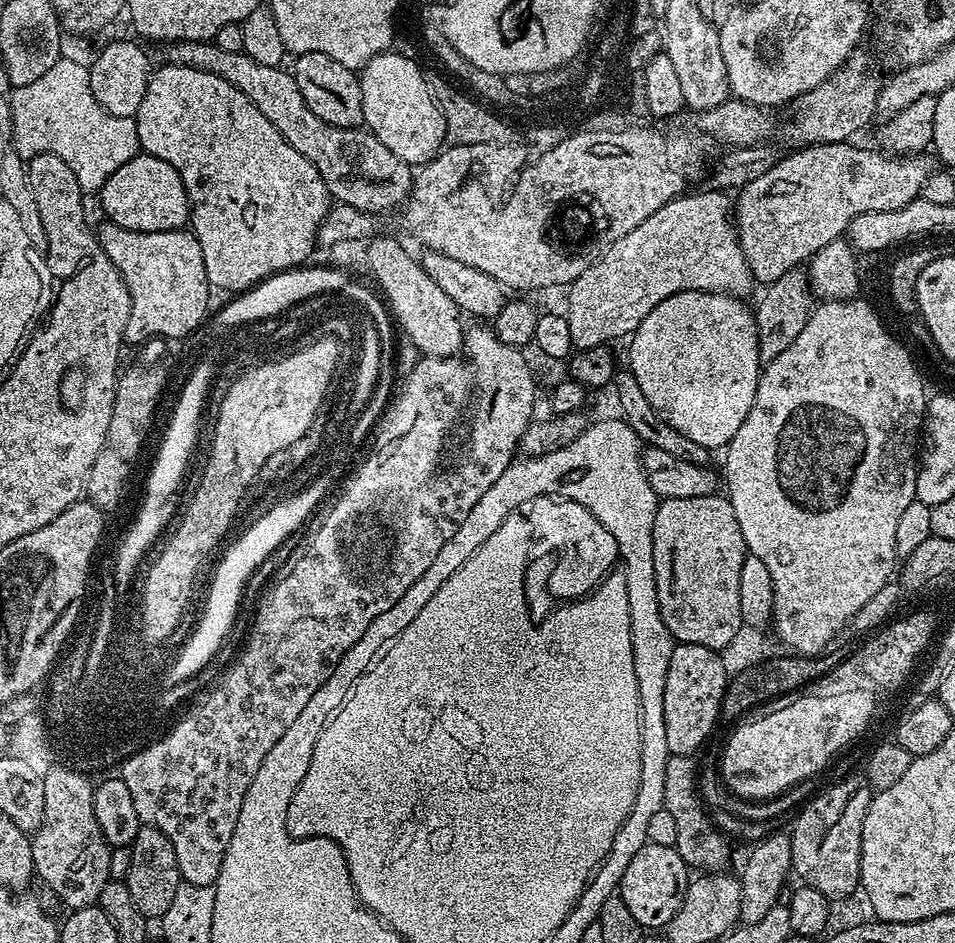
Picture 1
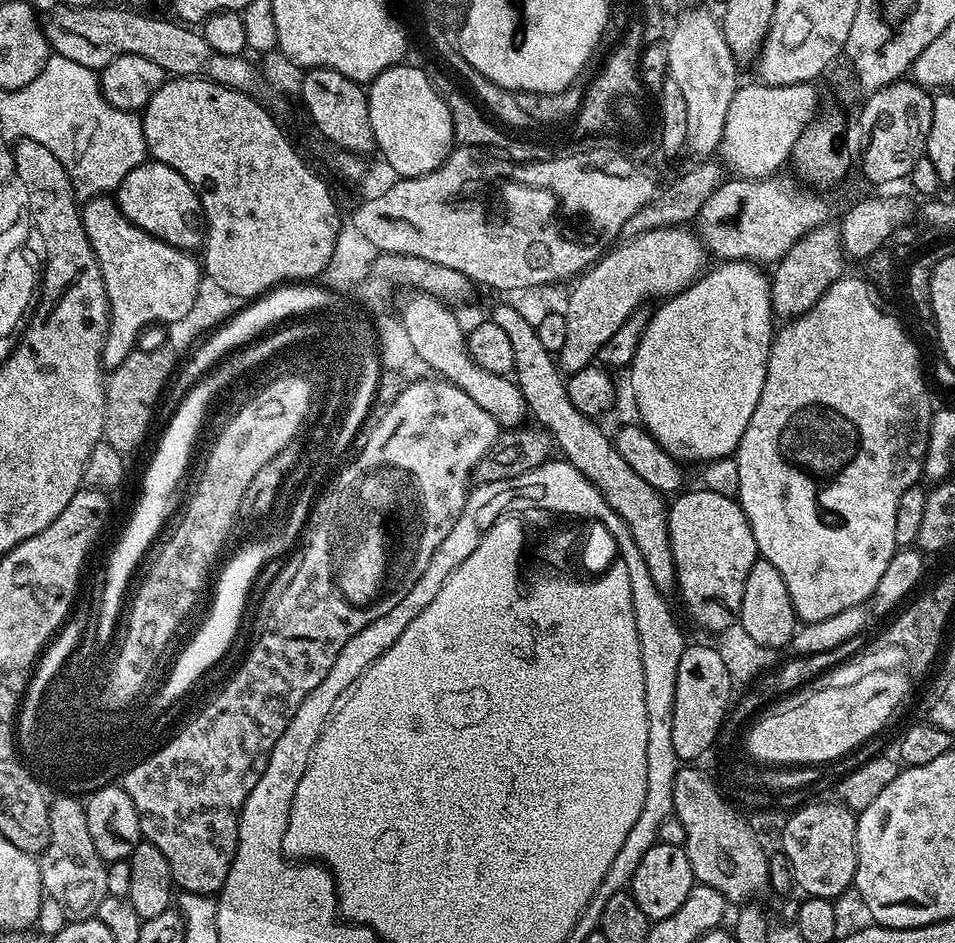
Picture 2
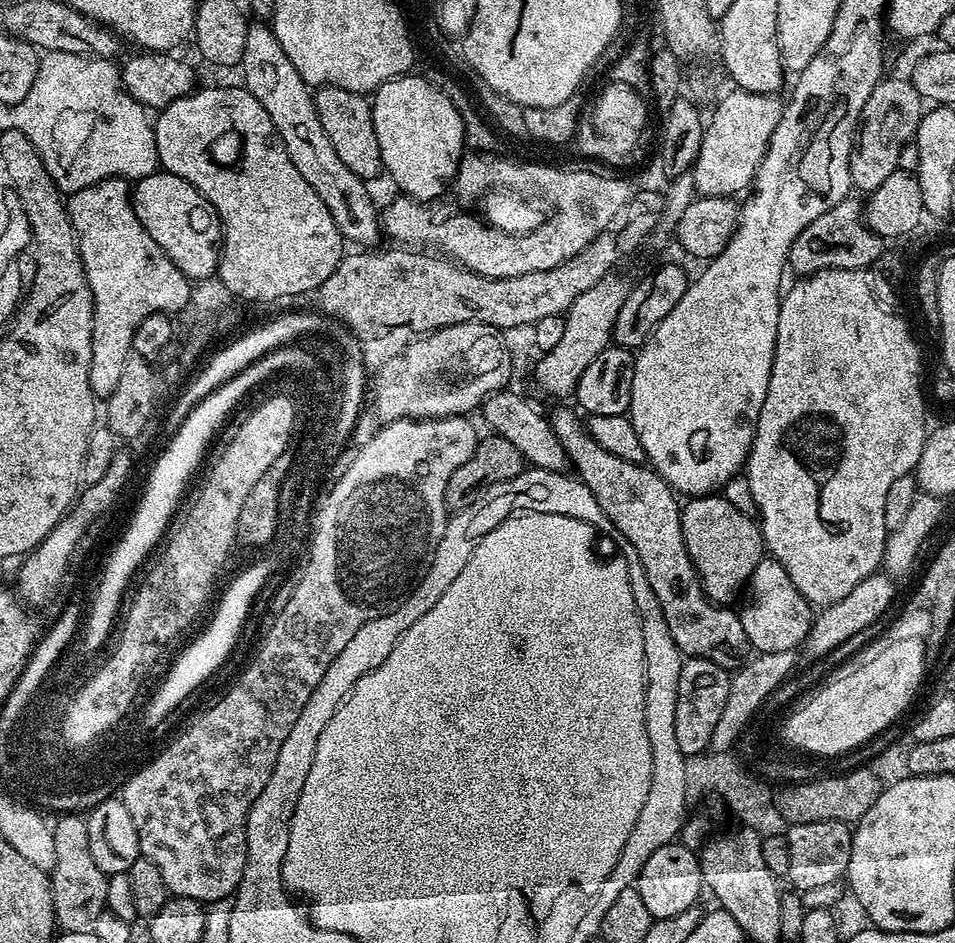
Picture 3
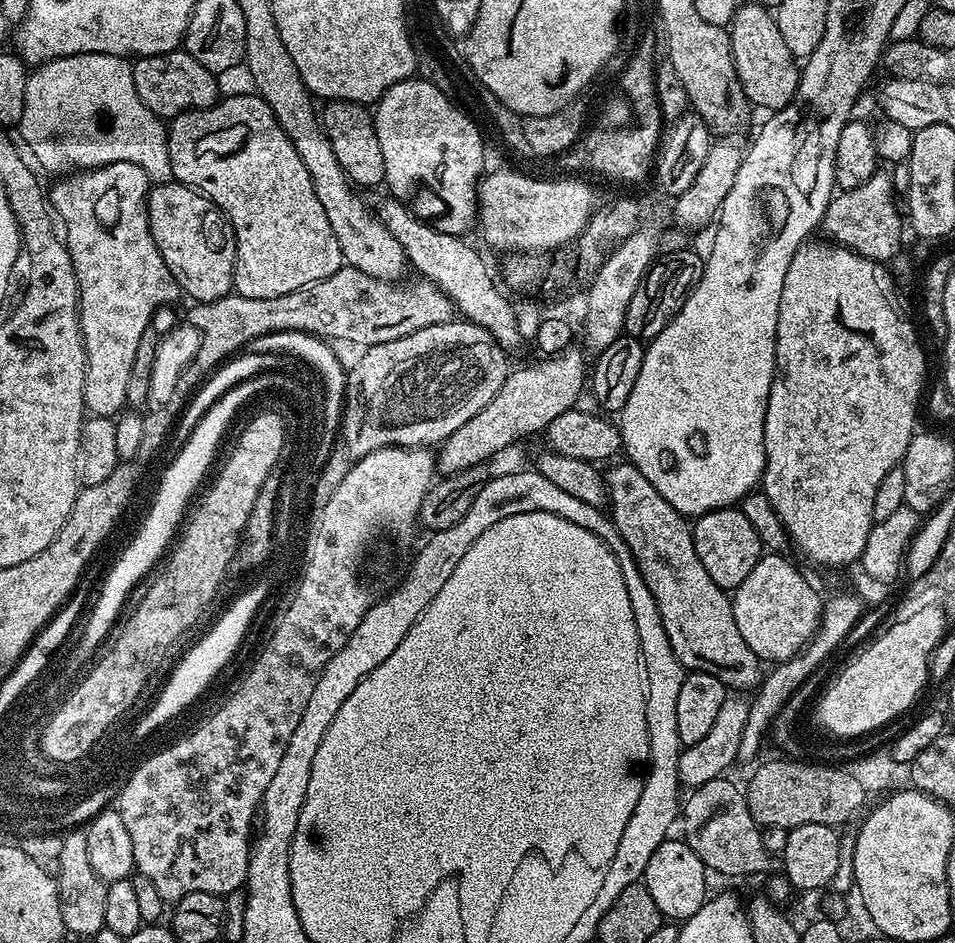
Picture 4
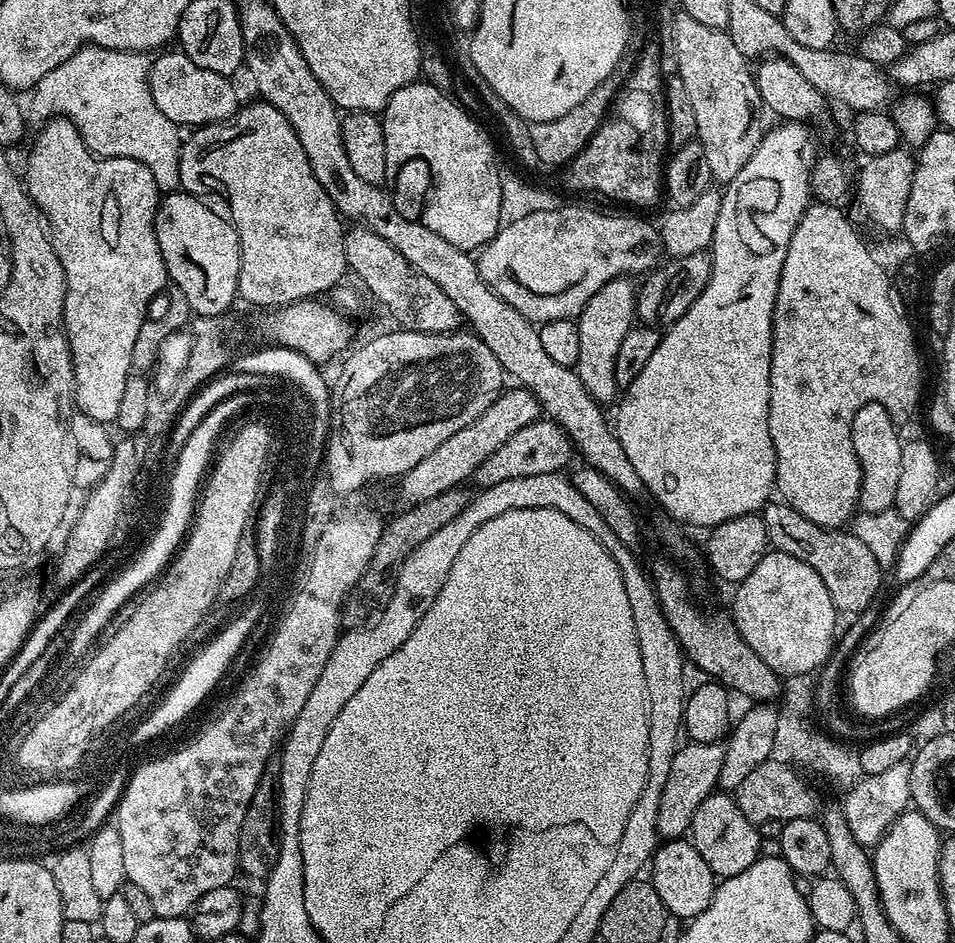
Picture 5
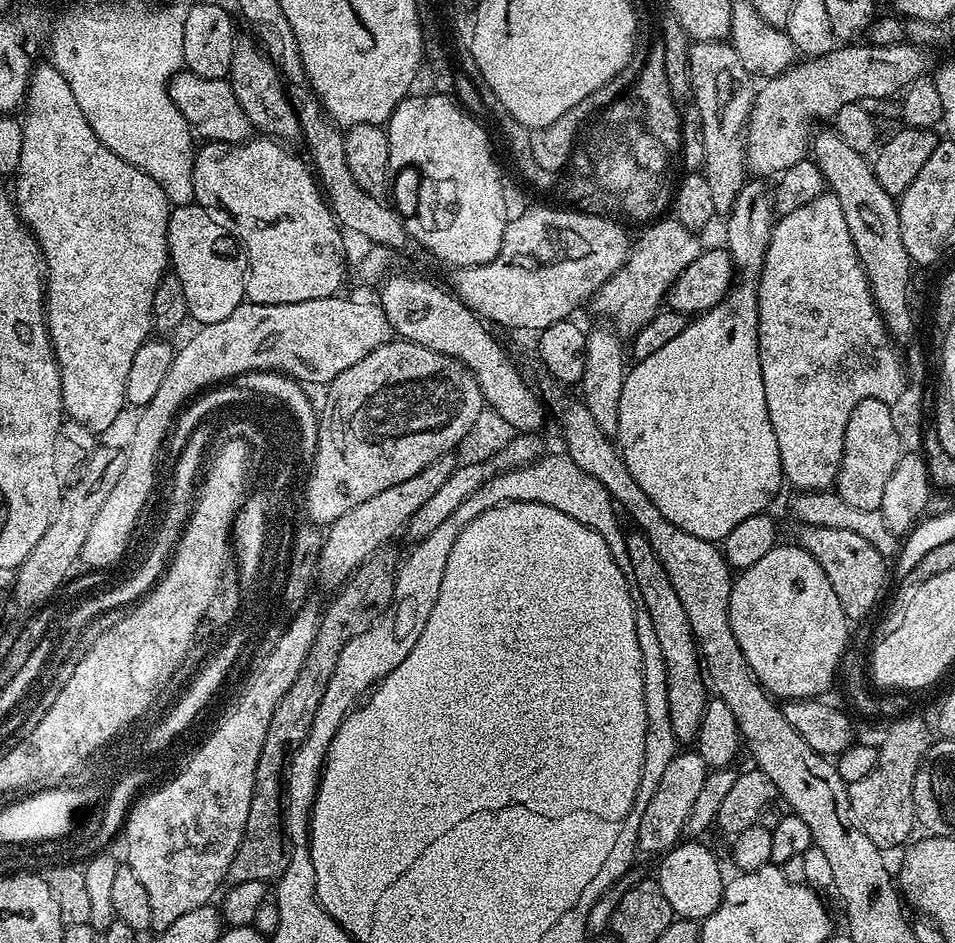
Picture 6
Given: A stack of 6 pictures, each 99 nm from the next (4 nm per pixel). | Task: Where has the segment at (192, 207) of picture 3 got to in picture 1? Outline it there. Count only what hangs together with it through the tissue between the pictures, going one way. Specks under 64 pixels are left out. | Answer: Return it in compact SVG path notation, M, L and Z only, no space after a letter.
M138 154L130 158L130 162L118 166L106 178L106 182L101 186L98 199L100 208L105 212L107 223L117 224L126 230L138 230L139 232L179 232L189 223L190 209L188 206L188 195L182 186L182 178L170 162L162 162L162 158L154 158L147 154Z

